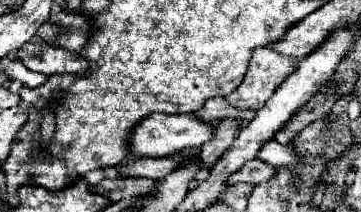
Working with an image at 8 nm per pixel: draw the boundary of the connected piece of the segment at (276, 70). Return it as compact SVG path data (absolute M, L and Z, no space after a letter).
M255 48L245 74L243 86L227 96L227 102L241 110L259 110L271 98L271 94L281 86L281 82L293 74L297 60L277 54L269 48Z

